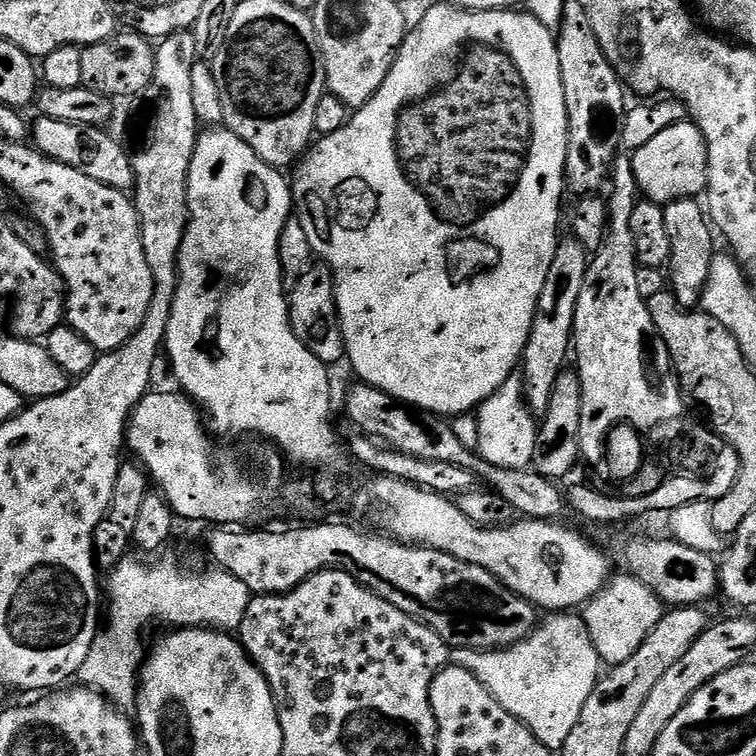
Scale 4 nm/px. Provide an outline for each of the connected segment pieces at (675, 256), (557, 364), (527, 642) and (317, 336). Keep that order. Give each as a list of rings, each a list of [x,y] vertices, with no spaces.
[[[699,199],[674,200],[671,204],[663,205],[663,209],[666,230],[670,234],[670,246],[672,247],[670,291],[675,303],[681,309],[692,310],[704,299],[704,288],[707,287],[712,273],[712,261],[718,255],[717,237],[714,235],[714,228],[710,223],[705,205]]]
[[[575,238],[561,239],[556,245],[554,262],[550,266],[546,286],[538,298],[534,322],[530,326],[530,338],[524,347],[522,375],[524,396],[528,400],[528,408],[540,418],[547,413],[554,382],[569,363],[570,353],[574,348],[574,322],[578,310],[578,298],[582,294],[582,286],[586,282],[589,263],[589,249],[585,248],[579,240]]]
[[[552,614],[547,617],[549,620],[541,623],[532,631],[525,640],[519,640],[517,644],[511,644],[508,648],[497,648],[495,650],[481,650],[479,648],[458,648],[451,653],[450,660],[455,667],[462,670],[470,670],[474,674],[474,678],[478,678],[478,682],[482,682],[486,686],[486,690],[490,690],[490,694],[494,694],[494,698],[501,704],[510,714],[514,714],[514,718],[518,718],[524,723],[529,730],[536,735],[538,742],[542,742],[548,748],[559,750],[564,747],[566,738],[570,738],[570,730],[574,730],[574,726],[578,726],[578,714],[582,714],[582,706],[586,706],[586,698],[590,698],[590,690],[594,690],[596,683],[600,681],[602,675],[602,661],[595,649],[594,642],[591,640],[590,630],[584,621],[583,615],[580,614]]]
[[[323,262],[313,263],[296,284],[291,285],[288,296],[288,313],[294,334],[304,343],[306,350],[314,354],[326,366],[333,366],[345,359],[344,331],[336,309],[336,277]]]

